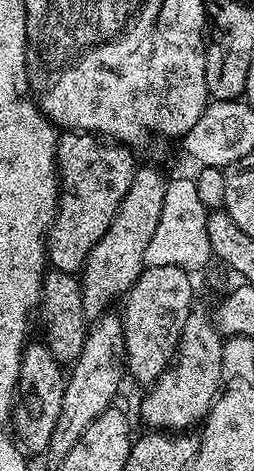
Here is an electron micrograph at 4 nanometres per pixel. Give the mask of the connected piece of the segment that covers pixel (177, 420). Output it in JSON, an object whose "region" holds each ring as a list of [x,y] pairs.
{"region":[[[192,309],[185,321],[185,329],[179,338],[179,349],[171,366],[165,369],[165,373],[161,373],[161,377],[156,383],[150,384],[146,388],[147,396],[139,403],[139,415],[148,423],[148,428],[168,433],[183,433],[194,428],[191,427],[194,423],[199,425],[206,420],[207,414],[211,411],[211,407],[220,394],[219,382],[224,382],[225,379],[223,373],[224,342],[224,336],[215,326],[214,318],[208,312],[206,315],[199,309]]]}

